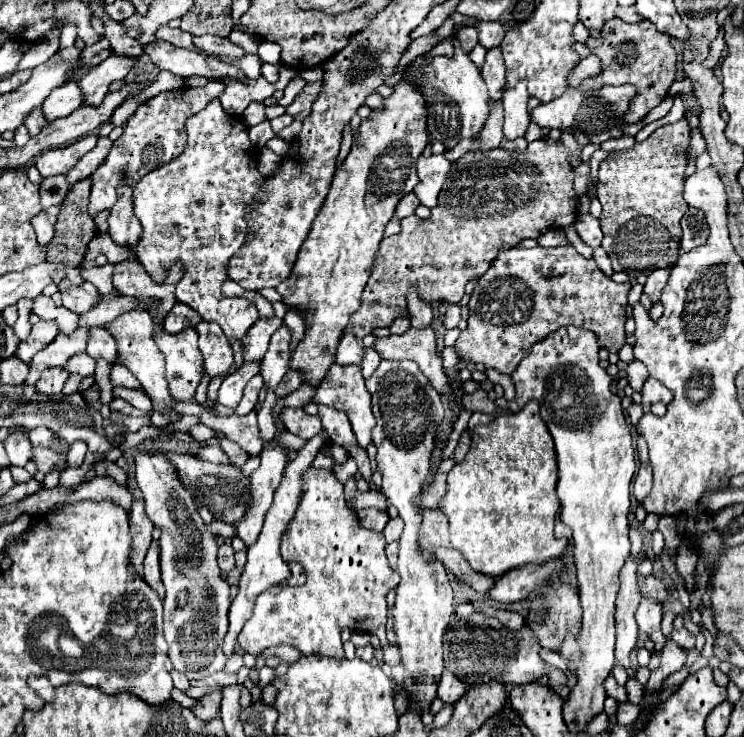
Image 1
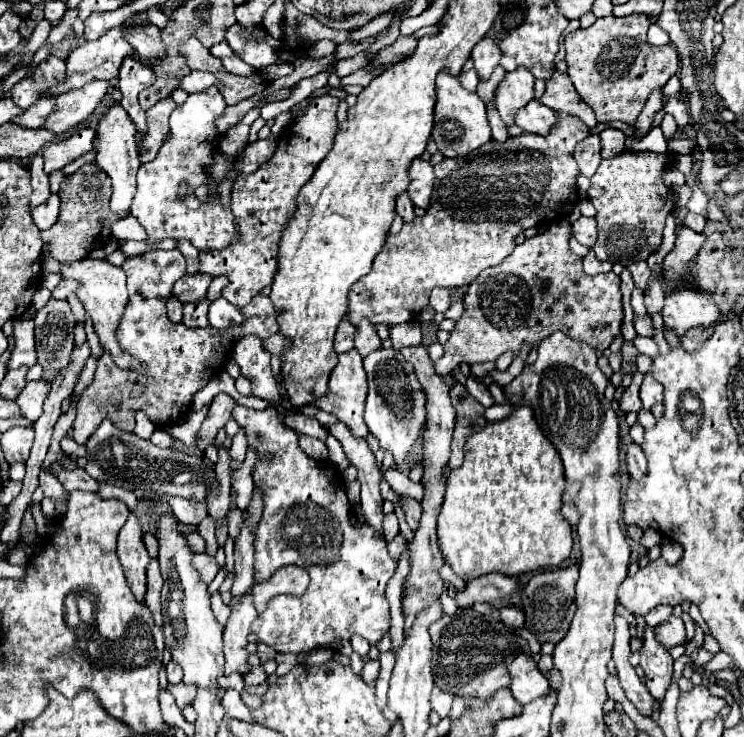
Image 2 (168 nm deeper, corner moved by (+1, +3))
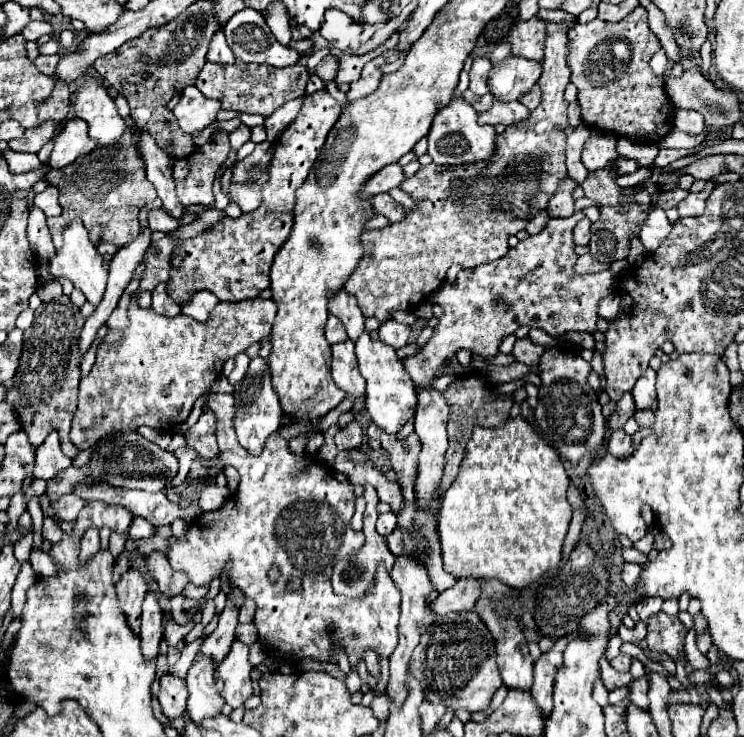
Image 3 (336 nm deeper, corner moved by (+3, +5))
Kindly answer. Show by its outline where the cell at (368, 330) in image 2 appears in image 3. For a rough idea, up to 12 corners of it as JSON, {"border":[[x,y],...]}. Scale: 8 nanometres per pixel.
{"border":[[339,290],[329,312],[343,322],[351,340],[365,332],[357,300]]}

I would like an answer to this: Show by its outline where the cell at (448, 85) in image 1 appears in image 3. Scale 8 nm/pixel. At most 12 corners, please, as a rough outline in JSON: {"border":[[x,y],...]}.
{"border":[[461,96],[429,130],[435,164],[469,164],[495,150],[495,128]]}

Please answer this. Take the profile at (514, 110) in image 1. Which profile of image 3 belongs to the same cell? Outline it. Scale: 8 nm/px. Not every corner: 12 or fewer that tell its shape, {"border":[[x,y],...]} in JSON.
{"border":[[507,56],[493,64],[489,90],[497,100],[525,96],[541,62]]}

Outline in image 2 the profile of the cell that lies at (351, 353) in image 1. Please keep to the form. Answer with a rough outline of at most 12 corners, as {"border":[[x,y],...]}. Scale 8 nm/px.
{"border":[[343,320],[335,332],[335,352],[351,350],[355,326]]}

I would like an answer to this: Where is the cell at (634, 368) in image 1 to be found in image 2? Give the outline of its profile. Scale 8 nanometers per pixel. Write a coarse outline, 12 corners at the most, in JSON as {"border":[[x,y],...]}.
{"border":[[635,374],[631,386],[623,392],[619,408],[623,414],[639,412],[639,386],[643,374]]}

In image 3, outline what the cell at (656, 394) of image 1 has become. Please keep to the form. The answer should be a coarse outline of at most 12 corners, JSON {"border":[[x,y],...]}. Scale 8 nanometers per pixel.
{"border":[[647,368],[633,388],[637,410],[657,400],[655,370]]}

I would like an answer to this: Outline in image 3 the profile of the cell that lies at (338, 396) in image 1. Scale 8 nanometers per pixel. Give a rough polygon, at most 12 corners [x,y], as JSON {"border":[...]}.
{"border":[[355,342],[333,344],[333,380],[353,402],[357,418],[365,406],[365,378]]}

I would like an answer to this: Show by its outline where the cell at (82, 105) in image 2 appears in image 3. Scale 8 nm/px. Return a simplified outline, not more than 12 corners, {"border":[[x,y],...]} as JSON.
{"border":[[43,120],[9,142],[15,152],[39,152],[57,134],[55,120]]}

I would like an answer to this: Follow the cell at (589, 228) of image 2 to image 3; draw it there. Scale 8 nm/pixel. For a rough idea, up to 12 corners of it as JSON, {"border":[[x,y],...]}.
{"border":[[583,218],[573,230],[575,244],[589,244],[591,220]]}

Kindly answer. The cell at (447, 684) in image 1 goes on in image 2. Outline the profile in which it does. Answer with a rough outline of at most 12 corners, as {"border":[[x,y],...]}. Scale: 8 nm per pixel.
{"border":[[435,688],[431,710],[447,718],[453,696]]}

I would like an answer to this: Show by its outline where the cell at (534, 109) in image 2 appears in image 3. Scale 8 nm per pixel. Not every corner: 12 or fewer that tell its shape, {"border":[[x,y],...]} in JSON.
{"border":[[493,102],[481,124],[517,126],[527,122],[531,110],[521,102]]}

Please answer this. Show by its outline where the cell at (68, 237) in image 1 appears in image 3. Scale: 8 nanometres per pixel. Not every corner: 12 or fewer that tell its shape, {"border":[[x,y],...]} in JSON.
{"border":[[129,130],[45,180],[59,190],[47,220],[55,248],[75,218],[95,246],[139,236],[157,198]]}

